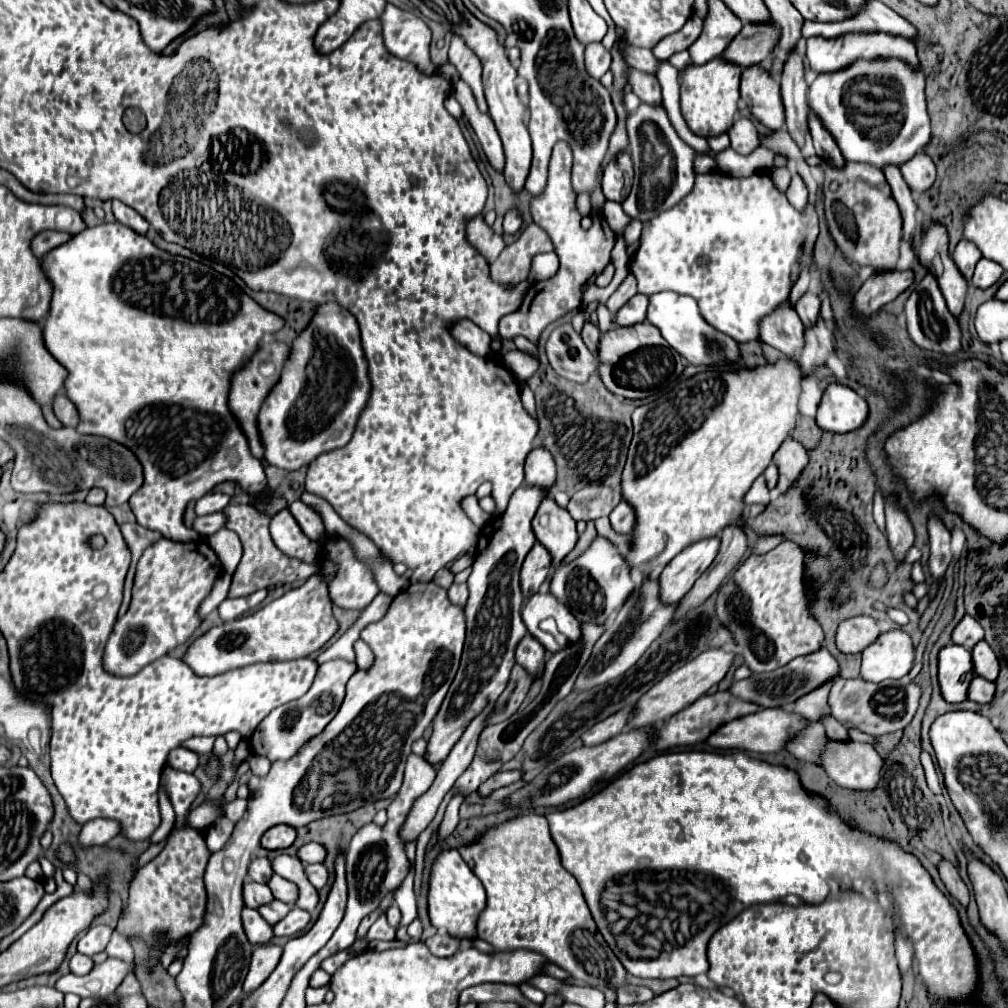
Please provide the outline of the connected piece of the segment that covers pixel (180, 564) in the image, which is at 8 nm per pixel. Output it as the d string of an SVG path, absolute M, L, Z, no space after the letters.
M162 537L156 545L150 545L138 561L130 609L116 621L106 643L106 671L118 677L134 675L186 643L202 623L200 605L210 595L220 571L222 565L216 553L204 541L180 543Z

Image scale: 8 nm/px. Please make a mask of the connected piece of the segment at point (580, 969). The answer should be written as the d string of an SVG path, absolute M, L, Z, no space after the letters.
M526 813L520 815L488 835L484 835L478 843L458 849L462 859L474 871L474 875L482 881L486 889L486 909L478 919L478 937L494 945L498 951L514 951L514 949L530 949L544 955L550 963L556 963L564 971L568 971L574 979L584 981L590 987L624 987L624 967L618 957L612 953L604 937L598 933L592 913L586 905L584 893L578 881L562 867L560 851L552 841L550 827L544 815Z

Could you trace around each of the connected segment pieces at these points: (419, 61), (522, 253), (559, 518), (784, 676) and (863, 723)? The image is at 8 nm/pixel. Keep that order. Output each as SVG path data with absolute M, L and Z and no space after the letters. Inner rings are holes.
M386 5L380 23L382 23L384 45L394 57L414 63L418 71L426 75L436 71L436 67L430 63L428 53L432 33L420 17L408 11L400 11L394 5Z
M528 225L518 241L508 245L490 265L492 281L516 287L524 279L528 279L532 259L544 251L552 251L550 237L542 229L538 229L538 225Z
M552 493L542 499L532 525L536 539L548 549L554 563L560 563L578 543L576 521L570 517L570 513L566 513L566 509L562 509L554 501ZM544 513L548 515L548 525L544 525L540 519Z
M826 647L818 649L818 653L808 653L806 657L796 657L794 661L782 665L780 669L774 669L770 673L752 673L748 679L742 681L732 681L728 693L742 701L756 703L760 707L786 707L794 703L800 695L816 689L824 681L832 679L838 675L838 663L836 659L828 653Z
M836 679L830 695L828 695L828 705L832 709L832 715L850 727L858 727L864 733L870 735L884 735L890 731L902 731L910 719L916 713L920 699L920 687L916 683L900 685L896 679L894 681L884 681L884 683L870 683L864 679Z

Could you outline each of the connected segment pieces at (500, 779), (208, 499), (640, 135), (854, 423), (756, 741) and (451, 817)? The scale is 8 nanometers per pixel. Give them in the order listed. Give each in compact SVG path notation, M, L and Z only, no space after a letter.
M518 769L500 771L500 773L496 773L494 777L490 777L490 779L486 781L486 785L480 785L478 793L480 793L482 797L486 797L486 793L490 793L492 789L498 789L498 787L504 787L504 785L512 785L512 783L516 783L516 781L520 781L520 779L522 779L522 773L518 773Z
M220 491L208 493L208 495L204 495L204 497L198 501L198 515L210 515L210 513L222 511L228 503L230 503L230 497L228 497L228 495L224 495L224 493L220 493Z
M642 101L640 107L628 115L626 131L630 139L630 157L634 163L634 185L630 195L622 201L622 207L632 219L646 221L656 217L664 207L674 207L690 193L696 177L694 159L698 151L678 137L662 105L646 105Z
M832 383L818 405L816 423L824 431L848 433L866 423L868 403L854 389Z
M760 709L756 713L742 715L742 717L736 717L732 721L724 723L722 727L718 727L718 731L714 731L706 739L706 743L714 749L742 749L742 751L750 751L750 753L778 753L784 749L784 743L788 741L788 737L792 737L802 725L804 725L804 721L796 713L786 713L784 709Z
M454 797L454 799L448 803L446 813L444 813L444 819L442 819L442 823L440 823L440 827L438 827L438 833L436 833L440 843L456 829L456 825L458 825L458 807L460 807L462 801L464 801L464 797Z

